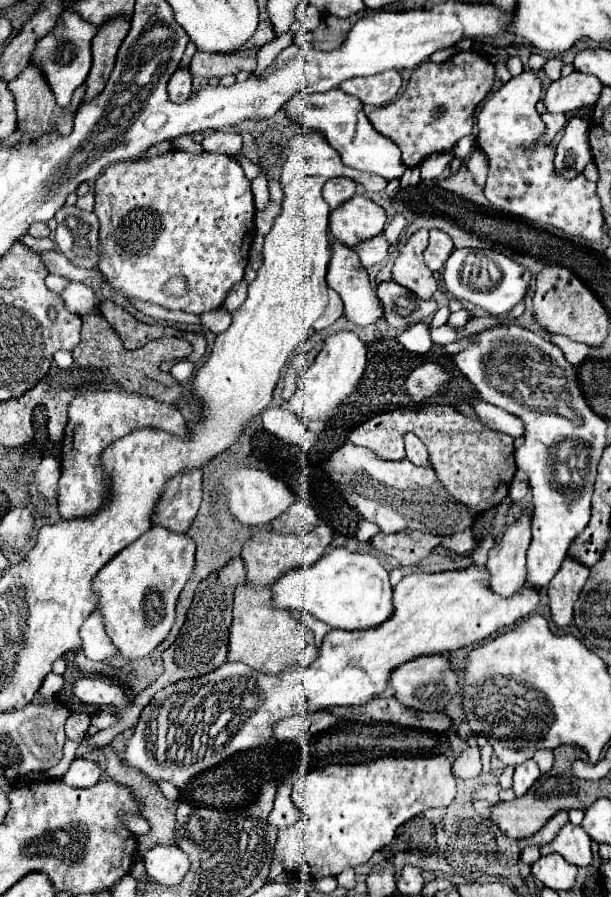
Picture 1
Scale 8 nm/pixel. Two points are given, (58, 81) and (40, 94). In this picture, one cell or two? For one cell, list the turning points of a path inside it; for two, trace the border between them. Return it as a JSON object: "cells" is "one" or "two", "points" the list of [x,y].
{"cells":"two","points":[[30,63],[37,65],[41,69],[51,92],[53,92],[55,102],[59,106],[69,106],[74,91],[85,83]]}

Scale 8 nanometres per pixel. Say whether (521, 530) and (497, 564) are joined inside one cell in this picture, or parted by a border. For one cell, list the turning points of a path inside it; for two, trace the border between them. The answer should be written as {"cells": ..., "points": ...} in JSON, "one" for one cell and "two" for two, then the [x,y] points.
{"cells":"one","points":[[512,549]]}

